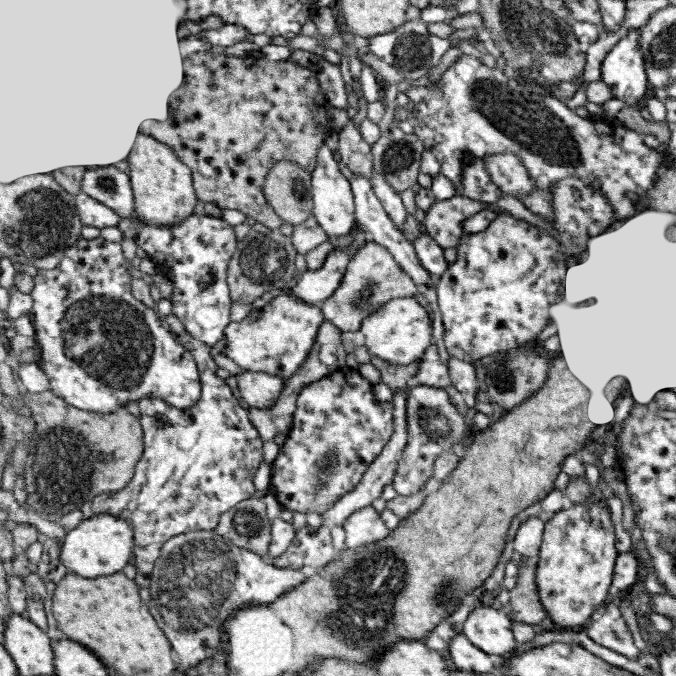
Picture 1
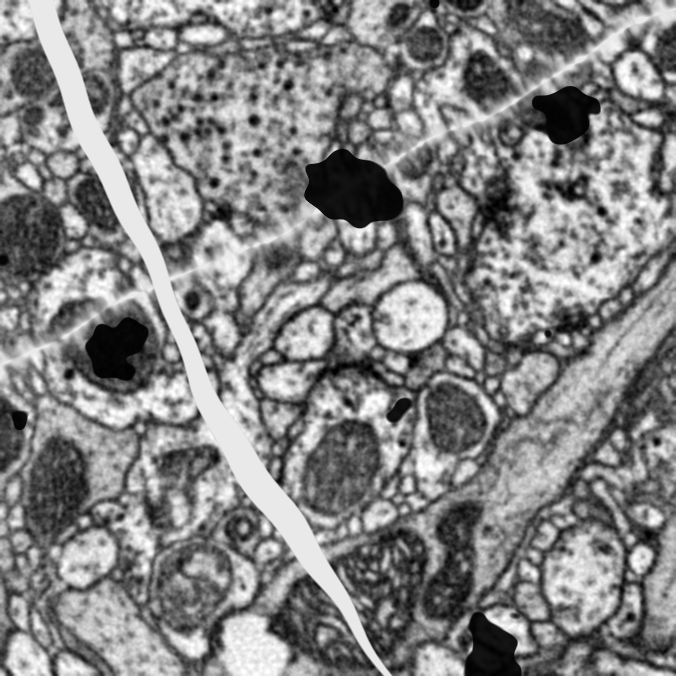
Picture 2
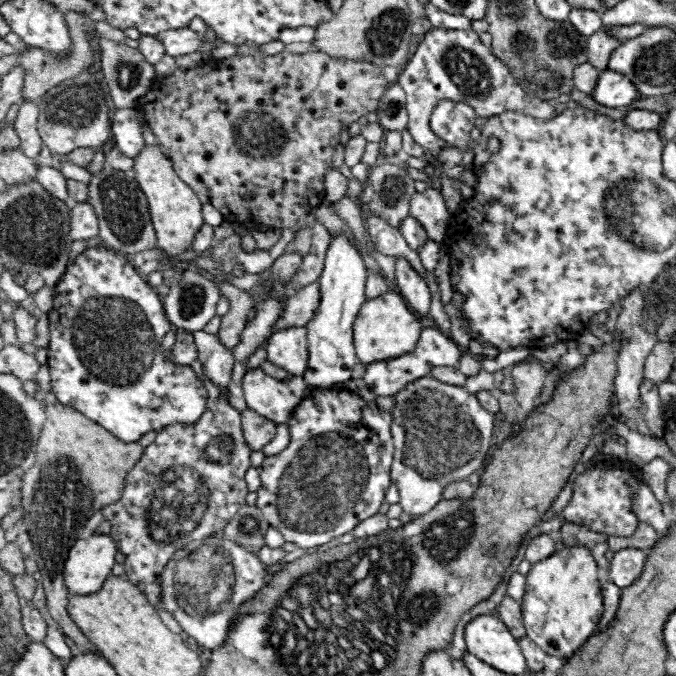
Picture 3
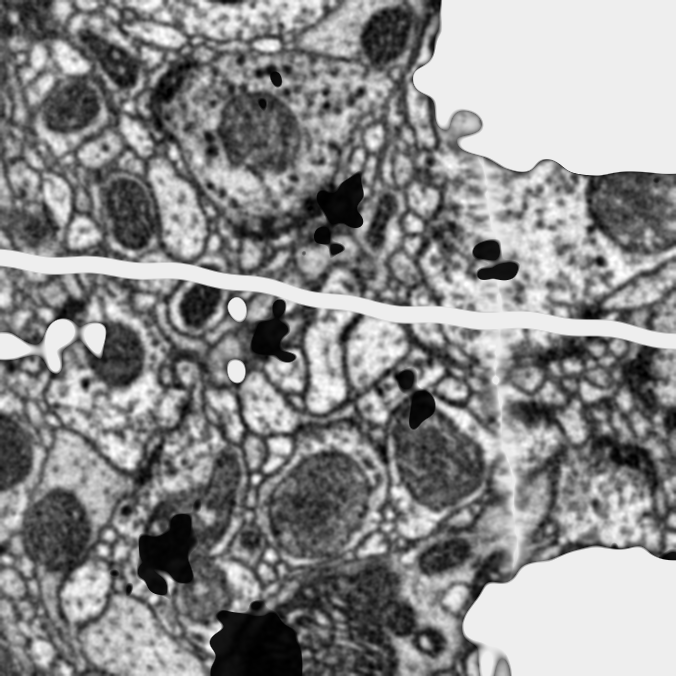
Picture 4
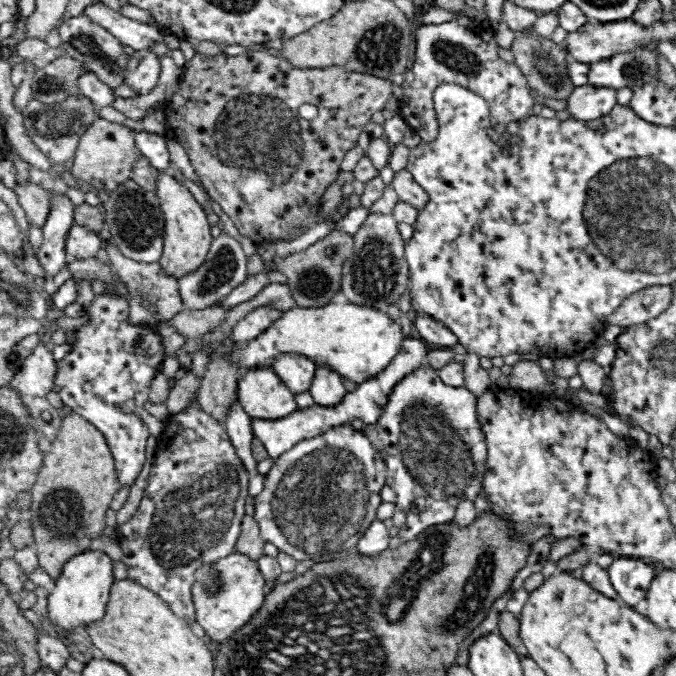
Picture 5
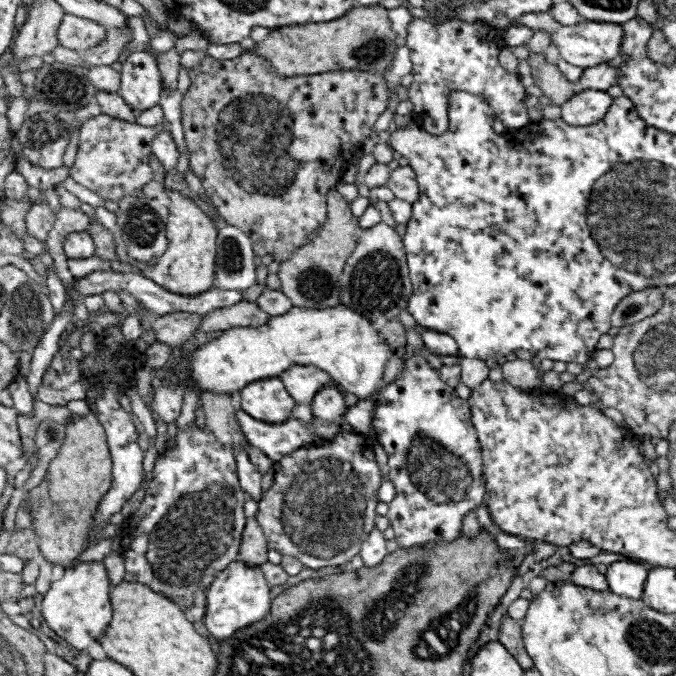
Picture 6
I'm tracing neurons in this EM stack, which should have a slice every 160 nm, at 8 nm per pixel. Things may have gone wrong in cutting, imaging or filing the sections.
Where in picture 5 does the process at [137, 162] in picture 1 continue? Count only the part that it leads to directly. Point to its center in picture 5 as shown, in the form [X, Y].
[188, 241]

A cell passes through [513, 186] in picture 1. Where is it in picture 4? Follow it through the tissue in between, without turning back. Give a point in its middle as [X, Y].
[541, 219]

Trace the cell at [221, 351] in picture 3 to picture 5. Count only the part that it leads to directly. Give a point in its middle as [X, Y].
[239, 423]

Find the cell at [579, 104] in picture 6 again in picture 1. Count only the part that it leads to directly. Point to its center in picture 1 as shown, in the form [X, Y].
[624, 70]

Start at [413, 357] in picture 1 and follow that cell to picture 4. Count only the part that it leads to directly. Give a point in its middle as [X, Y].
[375, 345]

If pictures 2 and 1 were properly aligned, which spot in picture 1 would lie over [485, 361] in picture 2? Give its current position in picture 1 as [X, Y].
[468, 370]

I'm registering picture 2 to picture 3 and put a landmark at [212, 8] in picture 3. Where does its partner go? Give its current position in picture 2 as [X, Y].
[219, 4]

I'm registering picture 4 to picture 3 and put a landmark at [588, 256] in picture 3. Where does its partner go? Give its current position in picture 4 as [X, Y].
[589, 242]

